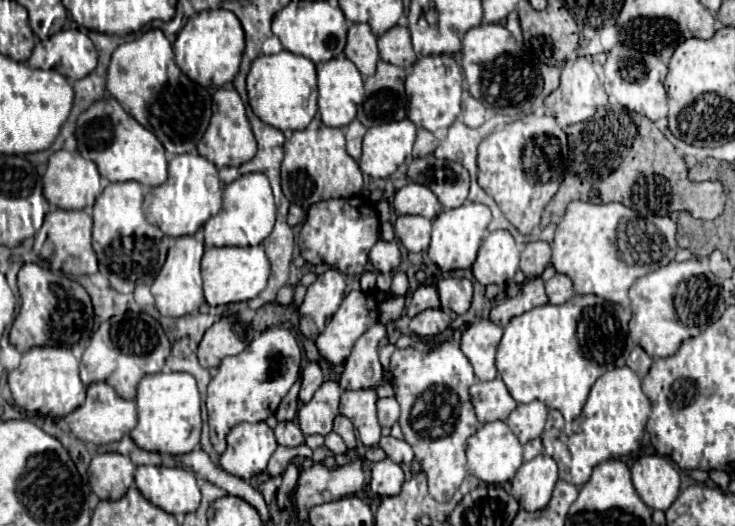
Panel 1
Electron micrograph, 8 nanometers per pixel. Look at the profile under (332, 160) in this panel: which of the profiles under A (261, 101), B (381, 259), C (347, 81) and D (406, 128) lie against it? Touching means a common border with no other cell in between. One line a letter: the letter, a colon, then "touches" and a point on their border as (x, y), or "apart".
A: touches (305, 126)
B: apart
C: touches (328, 125)
D: touches (360, 169)

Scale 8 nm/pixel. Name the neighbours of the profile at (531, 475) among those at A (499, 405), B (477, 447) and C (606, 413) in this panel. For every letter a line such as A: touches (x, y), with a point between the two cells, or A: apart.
A: apart
B: touches (515, 472)
C: touches (555, 463)

